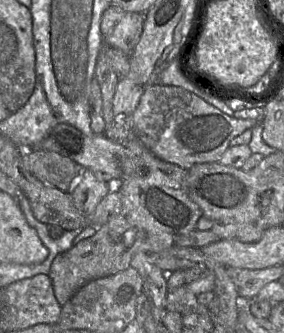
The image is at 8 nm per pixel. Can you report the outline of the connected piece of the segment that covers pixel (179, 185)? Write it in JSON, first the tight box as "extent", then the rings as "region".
{"extent":[48,136,203,306],"region":[[[134,136],[123,144],[122,175],[115,183],[121,196],[120,213],[97,227],[93,236],[58,254],[51,265],[48,275],[61,306],[87,282],[131,267],[136,253],[157,253],[172,247],[178,236],[196,230],[197,221],[203,216],[187,193],[188,170],[161,160]]]}

